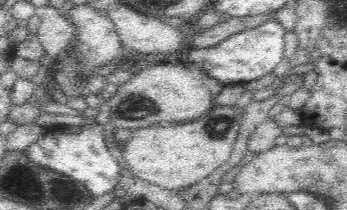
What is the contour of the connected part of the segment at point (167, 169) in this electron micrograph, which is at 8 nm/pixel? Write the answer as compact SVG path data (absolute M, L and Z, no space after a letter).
M216 106L186 124L164 128L152 125L137 129L122 152L128 172L173 192L210 176L232 156L243 120L238 109L234 106Z

